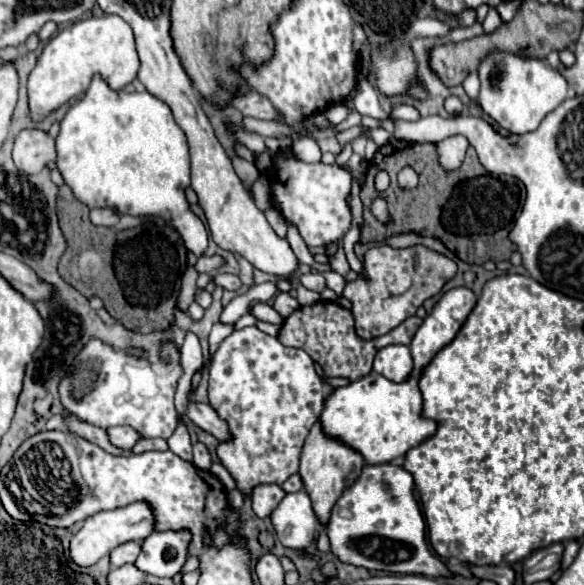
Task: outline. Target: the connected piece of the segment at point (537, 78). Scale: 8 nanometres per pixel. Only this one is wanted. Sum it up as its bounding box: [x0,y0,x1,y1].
[478,51,568,133]

